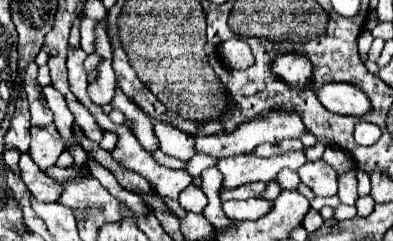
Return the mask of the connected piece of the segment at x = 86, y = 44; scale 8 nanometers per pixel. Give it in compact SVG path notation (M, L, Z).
M84 18L84 22L80 22L80 38L82 38L82 50L86 54L94 52L94 20Z

